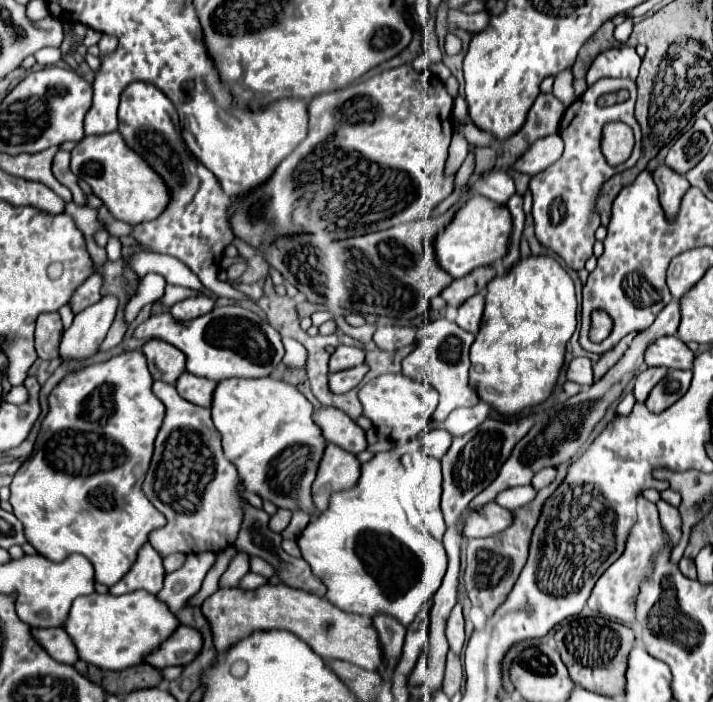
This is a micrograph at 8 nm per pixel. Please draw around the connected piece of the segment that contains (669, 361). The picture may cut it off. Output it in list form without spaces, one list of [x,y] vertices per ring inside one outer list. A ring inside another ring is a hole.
[[[661,337],[645,351],[645,363],[649,367],[667,369],[691,369],[695,353],[677,337]]]

